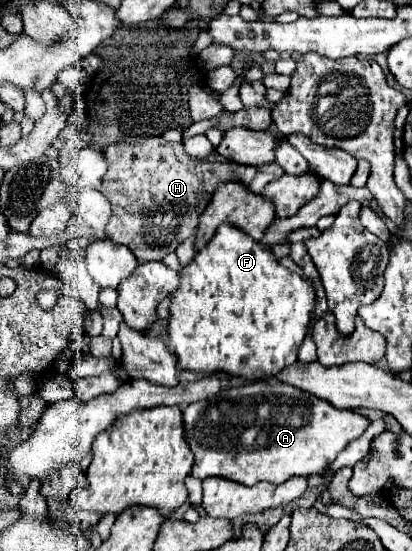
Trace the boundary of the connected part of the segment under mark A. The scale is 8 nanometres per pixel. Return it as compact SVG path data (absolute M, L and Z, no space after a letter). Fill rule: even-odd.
M263 380L255 384L225 388L215 398L185 406L183 426L185 440L195 454L195 478L205 480L217 476L235 480L245 486L255 486L257 482L283 484L291 476L321 474L351 440L357 440L363 434L363 430L369 426L369 420L353 410L337 410L329 402L311 396L291 384Z

